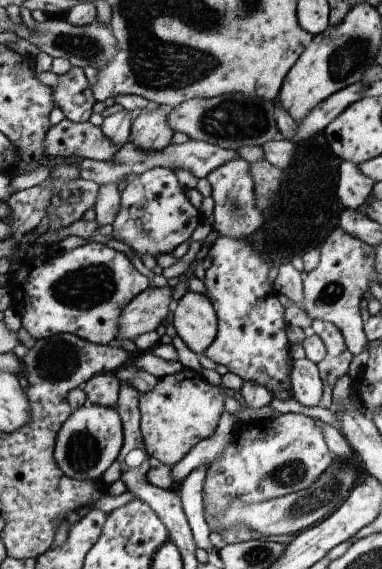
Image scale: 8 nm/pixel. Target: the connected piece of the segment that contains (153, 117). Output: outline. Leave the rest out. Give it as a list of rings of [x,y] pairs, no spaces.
[[[151,104],[142,109],[142,113],[136,117],[131,126],[131,133],[134,133],[132,142],[142,150],[161,151],[172,143],[172,137],[175,134],[168,124],[167,108],[160,105]]]

